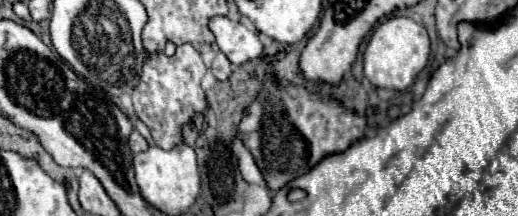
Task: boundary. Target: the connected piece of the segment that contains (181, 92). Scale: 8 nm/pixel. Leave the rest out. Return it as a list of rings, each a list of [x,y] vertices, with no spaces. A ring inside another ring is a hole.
[[[190,44],[178,46],[174,56],[166,56],[164,52],[148,54],[142,68],[140,84],[132,92],[132,102],[134,102],[136,116],[148,126],[156,146],[170,150],[182,144],[184,142],[182,126],[192,122],[196,114],[206,112],[208,102],[200,86],[204,74],[206,74],[206,66],[202,62],[202,56]]]

